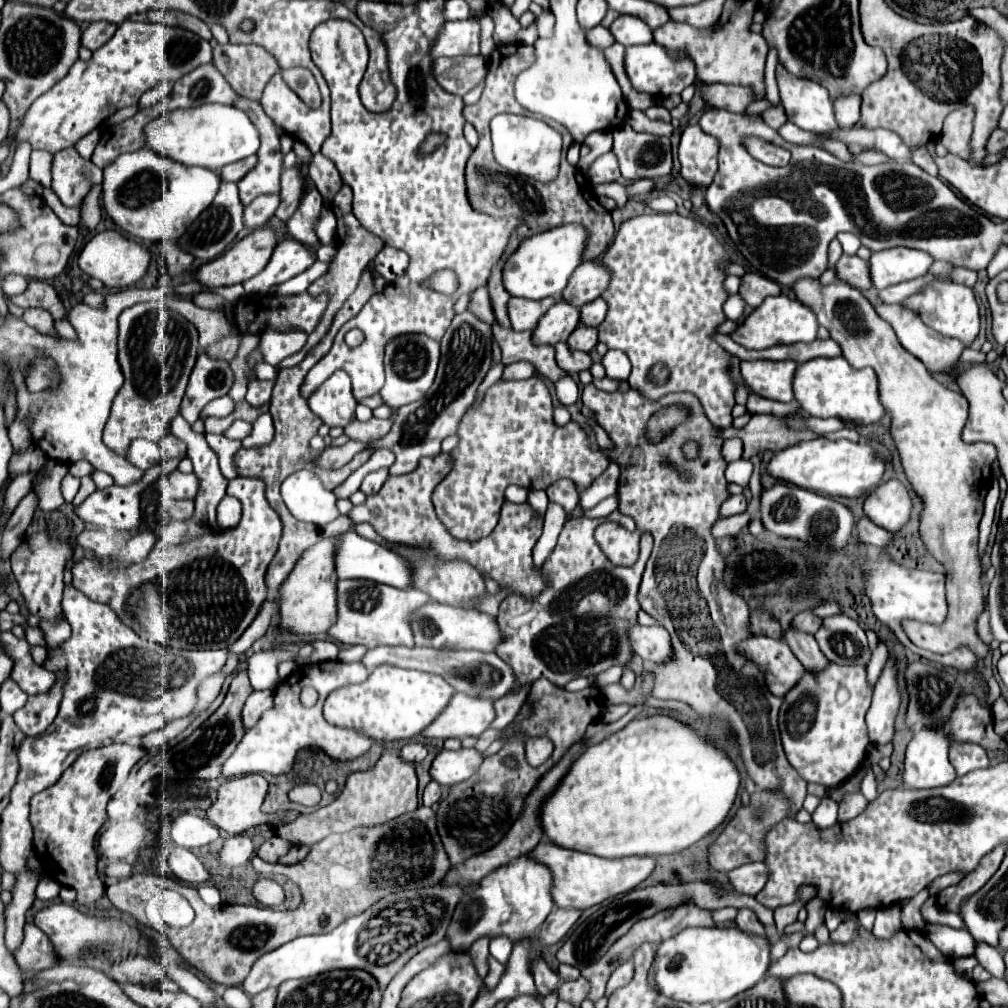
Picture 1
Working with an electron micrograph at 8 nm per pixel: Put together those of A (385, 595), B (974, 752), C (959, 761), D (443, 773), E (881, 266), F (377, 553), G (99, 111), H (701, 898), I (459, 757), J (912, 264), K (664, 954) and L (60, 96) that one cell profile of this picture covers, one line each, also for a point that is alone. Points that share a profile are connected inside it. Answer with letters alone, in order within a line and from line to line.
A
B C
D I
E J
F
G L
H
K

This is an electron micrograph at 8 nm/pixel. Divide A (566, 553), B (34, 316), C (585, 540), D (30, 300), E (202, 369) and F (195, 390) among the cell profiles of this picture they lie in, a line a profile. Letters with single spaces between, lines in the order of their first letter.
A C
B
D
E F

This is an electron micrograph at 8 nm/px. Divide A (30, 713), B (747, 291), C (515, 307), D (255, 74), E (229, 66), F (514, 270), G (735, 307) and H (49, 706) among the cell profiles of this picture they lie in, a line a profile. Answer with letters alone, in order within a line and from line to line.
A H
B
C
D E
F
G

